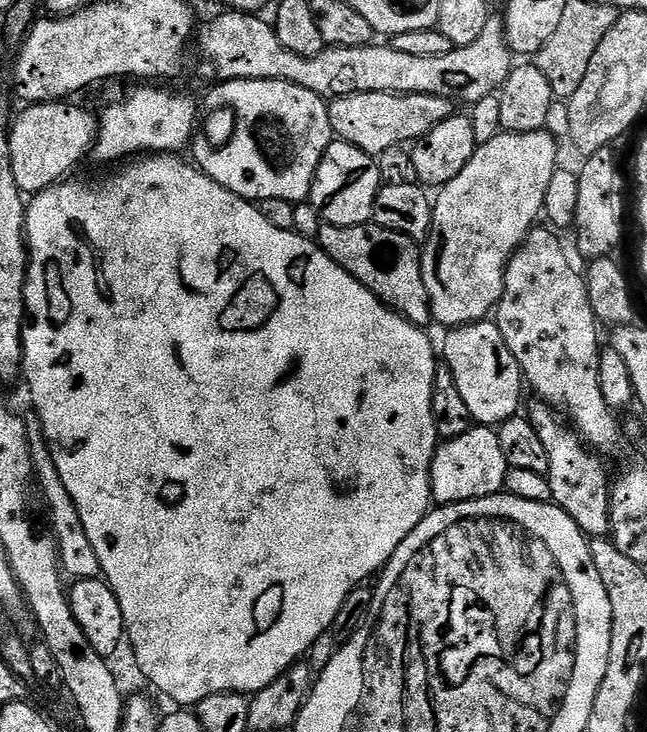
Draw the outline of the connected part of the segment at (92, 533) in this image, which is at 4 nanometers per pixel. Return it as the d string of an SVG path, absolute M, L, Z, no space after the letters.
M148 154L143 158L133 159L125 172L110 177L105 184L96 184L93 188L79 188L76 184L61 182L55 188L35 193L27 201L24 227L30 259L28 275L24 278L26 319L24 333L20 337L24 343L22 380L28 383L28 392L32 395L33 406L36 407L35 419L40 421L44 439L48 441L48 449L52 451L54 466L62 478L62 486L66 486L82 518L82 526L86 526L86 538L90 538L90 546L94 546L103 579L107 580L122 606L126 636L130 644L132 640L136 660L140 663L145 678L158 691L165 692L176 703L173 705L195 706L206 698L223 692L260 692L279 679L294 663L303 661L311 653L318 638L322 638L322 634L326 634L329 628L339 621L339 611L342 610L347 596L368 582L366 580L372 575L375 577L398 550L398 546L402 546L405 538L416 529L418 522L422 522L422 518L428 515L434 504L432 459L438 447L436 423L432 413L432 390L436 387L438 352L437 349L436 352L432 349L432 344L424 333L427 331L423 327L410 323L399 312L394 312L388 305L383 304L361 280L356 280L346 269L338 266L338 262L330 259L315 239L307 240L306 237L299 236L299 231L287 232L274 226L274 222L267 220L253 201L236 196L218 182L211 180L197 165L195 168L194 165L180 159L184 158L176 154Z

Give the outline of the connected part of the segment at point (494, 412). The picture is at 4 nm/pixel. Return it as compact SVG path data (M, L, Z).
M496 323L463 324L447 335L442 360L454 374L458 394L462 394L462 402L466 402L466 410L470 410L473 421L480 426L499 426L517 415L521 411L520 391L525 391L526 381Z

